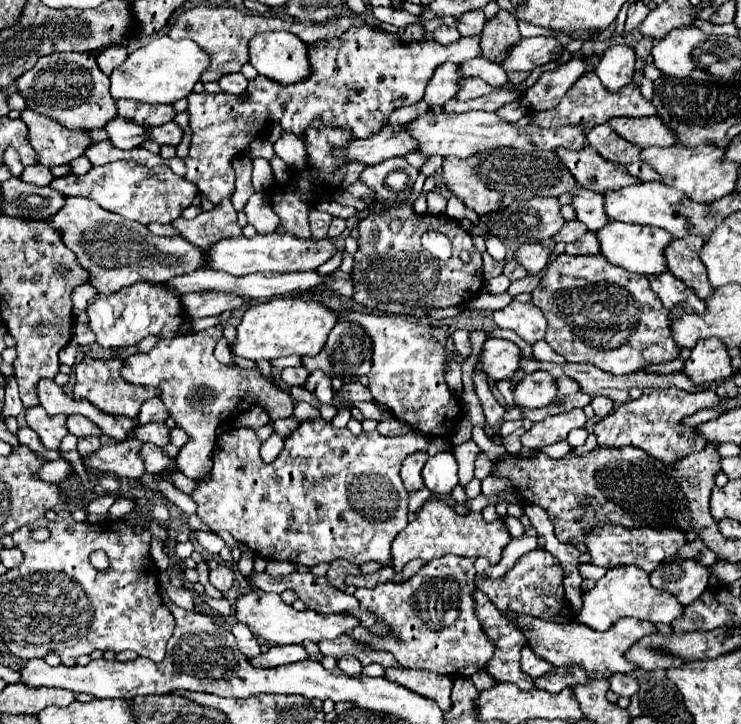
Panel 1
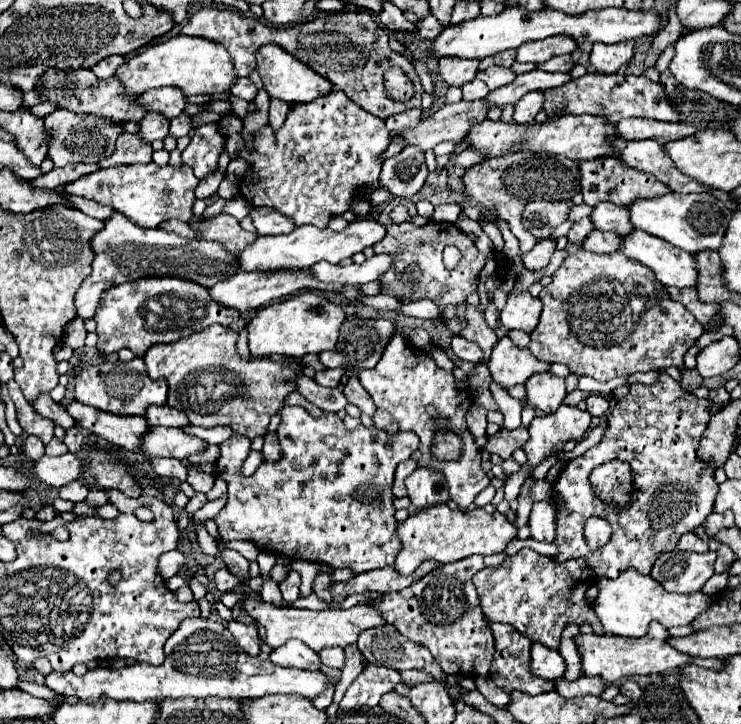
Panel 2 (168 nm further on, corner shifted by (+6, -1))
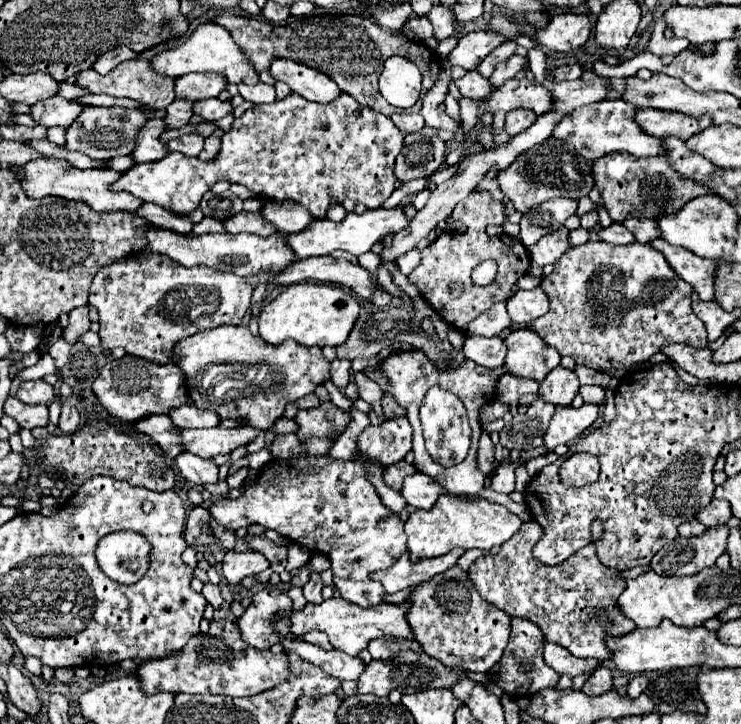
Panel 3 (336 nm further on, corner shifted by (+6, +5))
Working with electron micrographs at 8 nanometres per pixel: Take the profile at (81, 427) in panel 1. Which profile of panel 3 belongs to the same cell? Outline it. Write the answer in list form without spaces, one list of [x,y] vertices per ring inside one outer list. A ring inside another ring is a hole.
[[[39,379],[39,381],[23,383],[17,391],[17,399],[21,399],[27,405],[39,405],[39,403],[41,405],[51,405],[57,399],[57,395],[55,395],[53,385]]]

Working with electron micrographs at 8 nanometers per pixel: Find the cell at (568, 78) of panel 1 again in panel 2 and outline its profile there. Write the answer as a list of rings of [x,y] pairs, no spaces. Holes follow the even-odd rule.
[[[539,91],[527,93],[515,103],[513,121],[515,123],[535,123],[535,115],[541,111],[541,107],[543,107],[543,93]]]

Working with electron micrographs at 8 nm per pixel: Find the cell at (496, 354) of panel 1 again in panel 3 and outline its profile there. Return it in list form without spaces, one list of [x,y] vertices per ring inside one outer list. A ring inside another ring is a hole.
[[[515,329],[505,337],[507,357],[505,369],[509,375],[541,381],[561,361],[557,349],[545,345],[537,333],[529,329]]]

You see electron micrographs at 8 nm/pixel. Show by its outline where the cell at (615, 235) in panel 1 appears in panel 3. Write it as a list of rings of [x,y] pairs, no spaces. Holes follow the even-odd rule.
[[[655,239],[649,245],[665,255],[675,275],[687,281],[699,293],[703,301],[713,301],[713,273],[715,273],[713,261],[697,257],[695,253],[689,253],[687,249],[673,247],[665,243],[663,239]]]

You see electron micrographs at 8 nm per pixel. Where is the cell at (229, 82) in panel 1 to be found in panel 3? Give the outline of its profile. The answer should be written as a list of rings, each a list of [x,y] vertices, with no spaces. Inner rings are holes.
[[[257,83],[257,85],[239,85],[239,95],[245,101],[251,101],[255,105],[259,103],[273,103],[275,101],[275,87],[265,85],[265,83]]]

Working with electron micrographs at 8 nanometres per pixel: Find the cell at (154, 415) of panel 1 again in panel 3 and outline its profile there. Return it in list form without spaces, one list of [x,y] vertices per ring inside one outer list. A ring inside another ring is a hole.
[[[181,405],[181,409],[173,409],[169,417],[177,427],[215,427],[219,423],[217,413],[193,405]]]

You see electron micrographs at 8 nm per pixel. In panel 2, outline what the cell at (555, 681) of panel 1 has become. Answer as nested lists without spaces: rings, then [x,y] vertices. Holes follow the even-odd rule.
[[[585,675],[573,683],[569,683],[561,677],[555,681],[555,689],[565,697],[585,697],[585,695],[601,695],[605,689],[605,683],[603,683],[603,679],[585,677]]]

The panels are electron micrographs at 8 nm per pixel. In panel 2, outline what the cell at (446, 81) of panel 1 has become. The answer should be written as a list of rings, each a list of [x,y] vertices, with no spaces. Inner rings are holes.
[[[441,57],[439,59],[439,75],[451,85],[463,85],[475,79],[477,75],[477,59],[461,59],[461,57]]]

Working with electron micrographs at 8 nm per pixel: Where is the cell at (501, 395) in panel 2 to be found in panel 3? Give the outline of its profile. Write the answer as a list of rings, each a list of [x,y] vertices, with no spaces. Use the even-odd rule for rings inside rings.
[[[465,337],[463,355],[481,367],[497,369],[505,361],[505,343],[499,337]]]

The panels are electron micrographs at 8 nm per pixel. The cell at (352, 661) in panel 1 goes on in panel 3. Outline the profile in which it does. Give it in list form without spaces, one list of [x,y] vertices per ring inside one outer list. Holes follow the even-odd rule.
[[[309,631],[303,639],[305,639],[305,641],[309,641],[309,643],[313,643],[313,645],[319,645],[319,647],[323,647],[323,649],[333,649],[333,647],[329,645],[327,635],[325,635],[325,633],[321,633],[321,631]]]

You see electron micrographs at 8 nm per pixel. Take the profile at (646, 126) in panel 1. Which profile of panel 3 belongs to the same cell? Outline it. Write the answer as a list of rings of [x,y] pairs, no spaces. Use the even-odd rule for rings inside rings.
[[[637,109],[635,113],[637,125],[655,137],[677,137],[687,141],[691,135],[703,131],[711,125],[709,117],[685,117],[683,113],[669,113],[669,111],[657,111],[657,109]]]

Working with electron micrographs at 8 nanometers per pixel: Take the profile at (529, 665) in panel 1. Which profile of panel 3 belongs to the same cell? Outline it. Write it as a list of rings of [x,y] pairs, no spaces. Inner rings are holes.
[[[545,643],[545,663],[555,669],[559,675],[567,673],[571,677],[577,677],[581,673],[591,673],[593,669],[597,669],[597,659],[579,659],[573,657],[565,647],[561,645],[553,645],[553,643]]]

